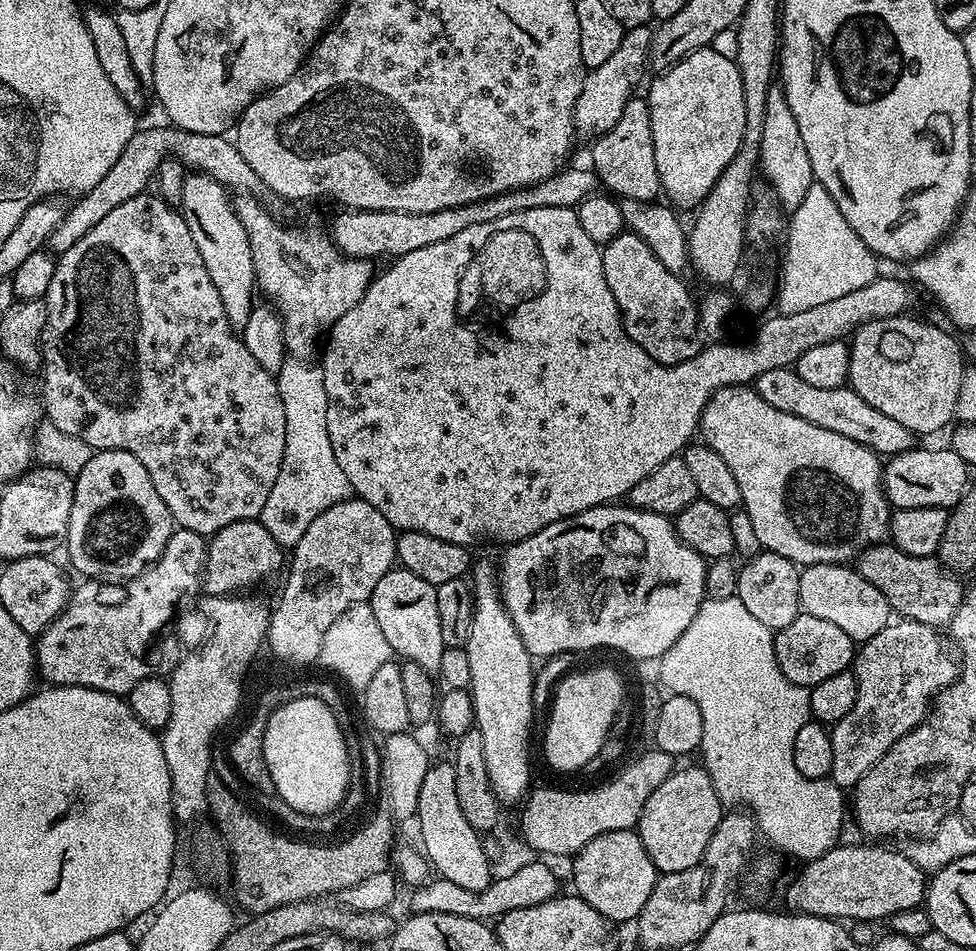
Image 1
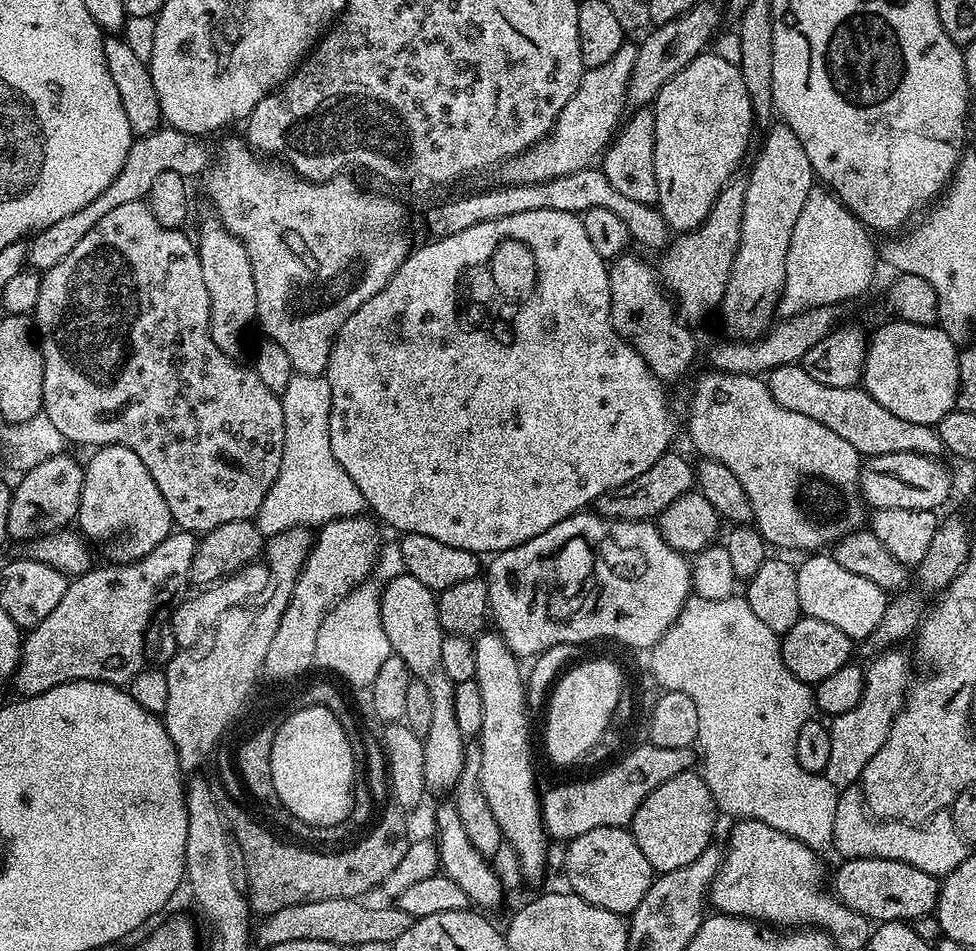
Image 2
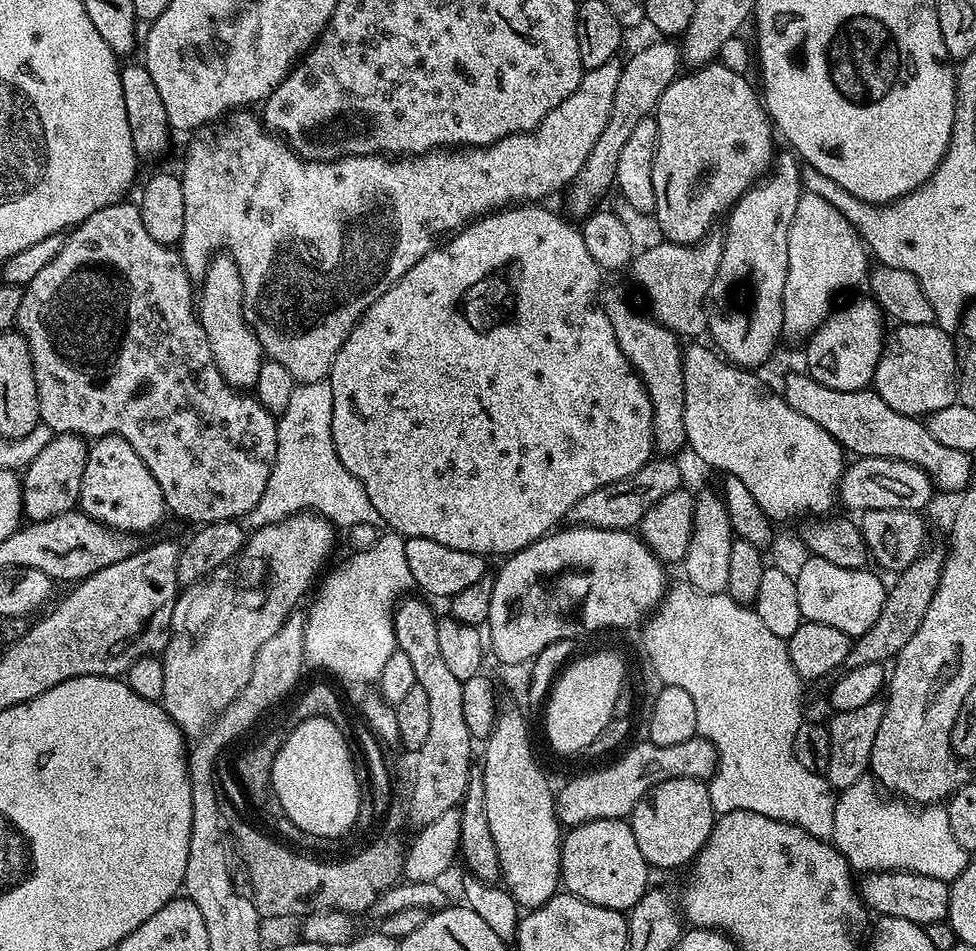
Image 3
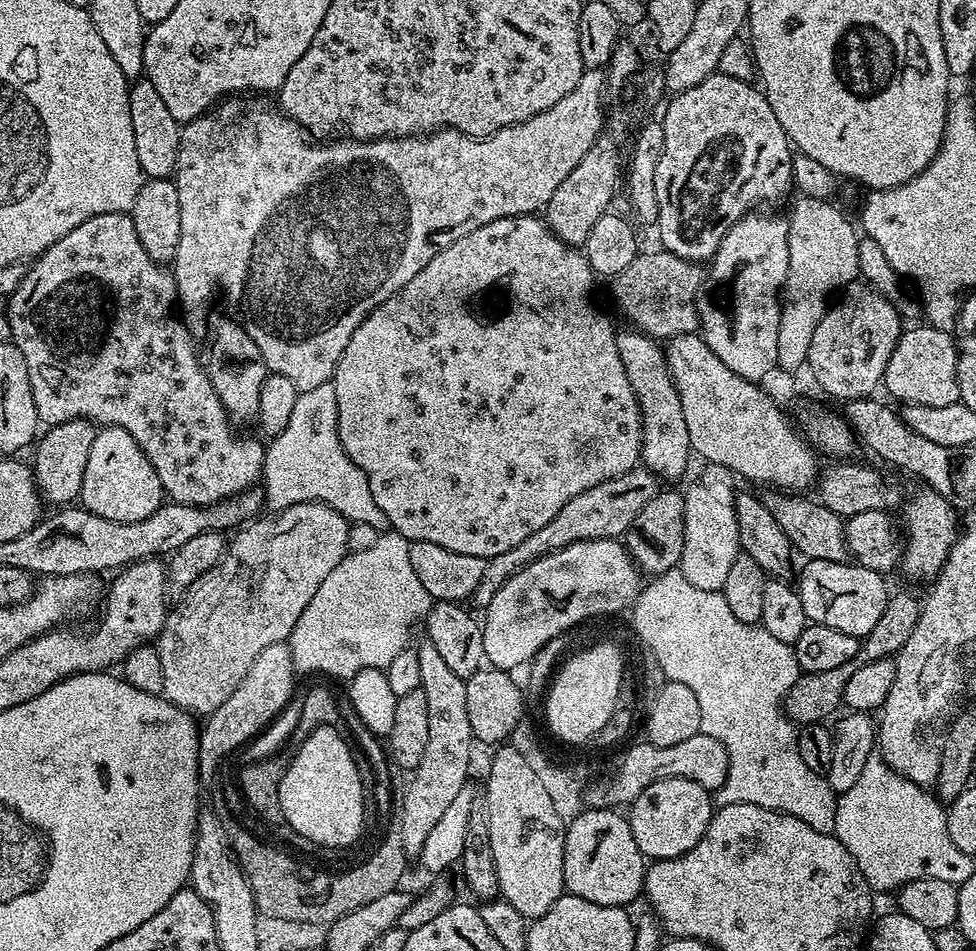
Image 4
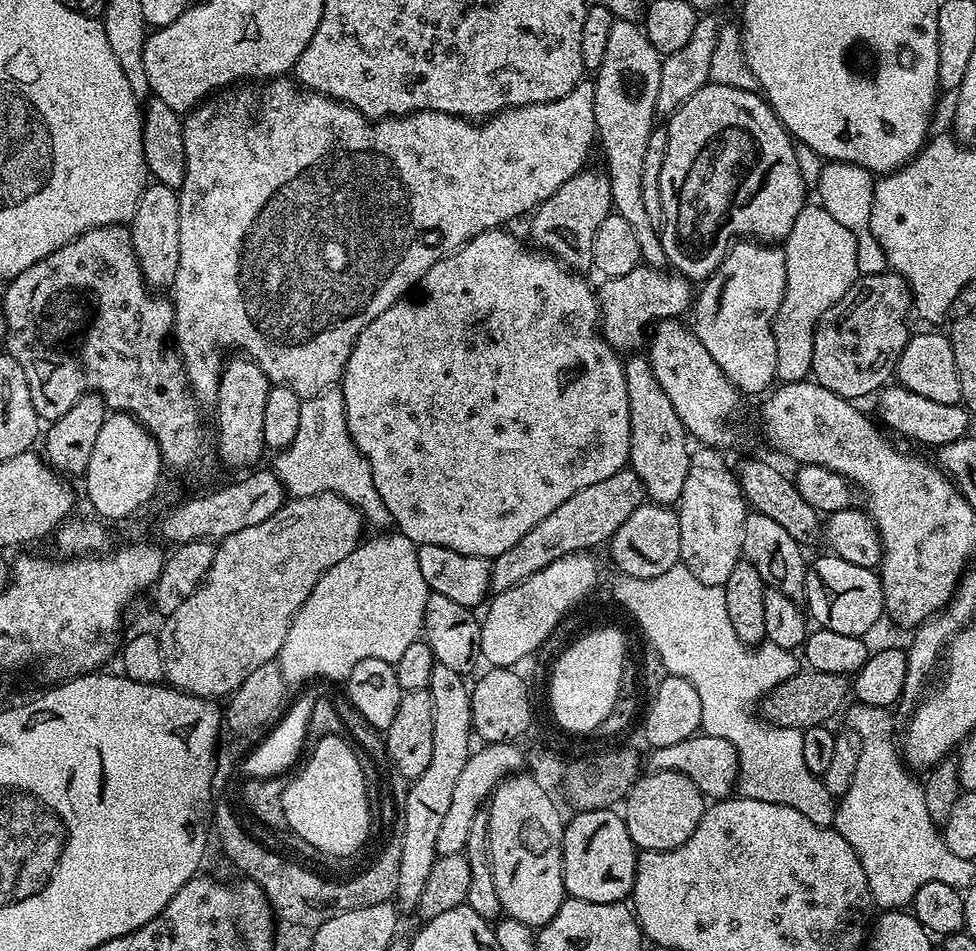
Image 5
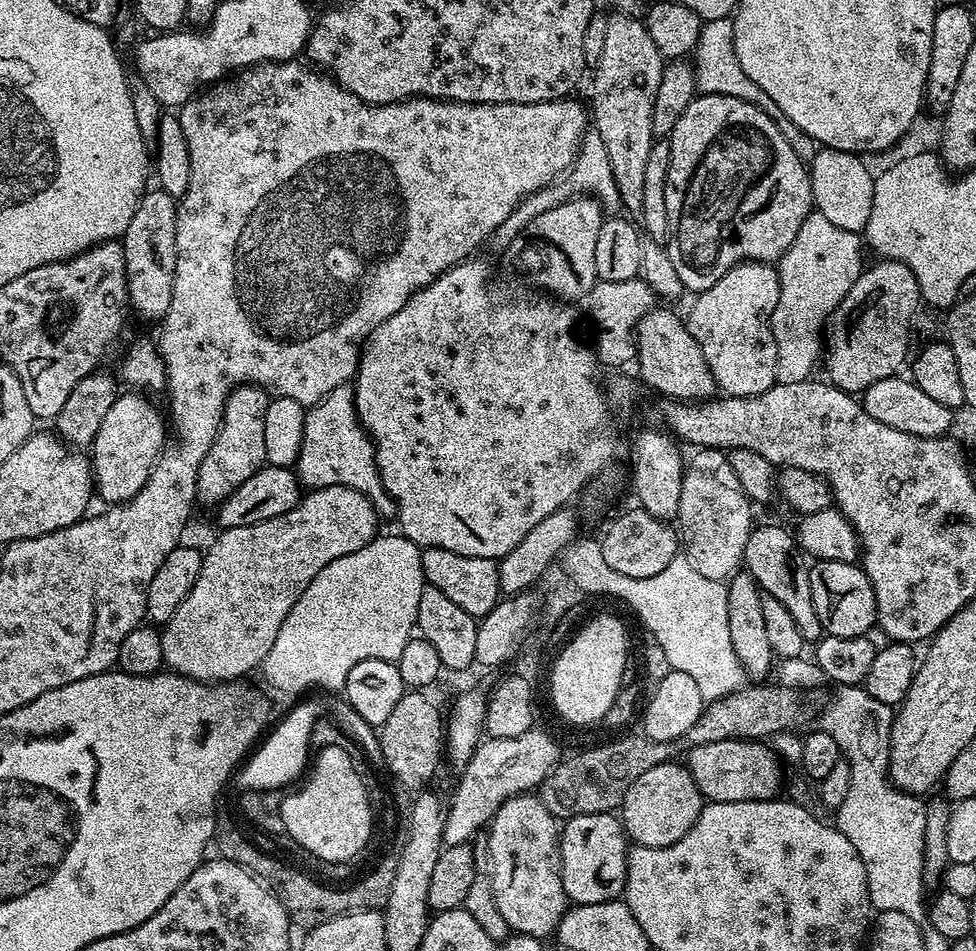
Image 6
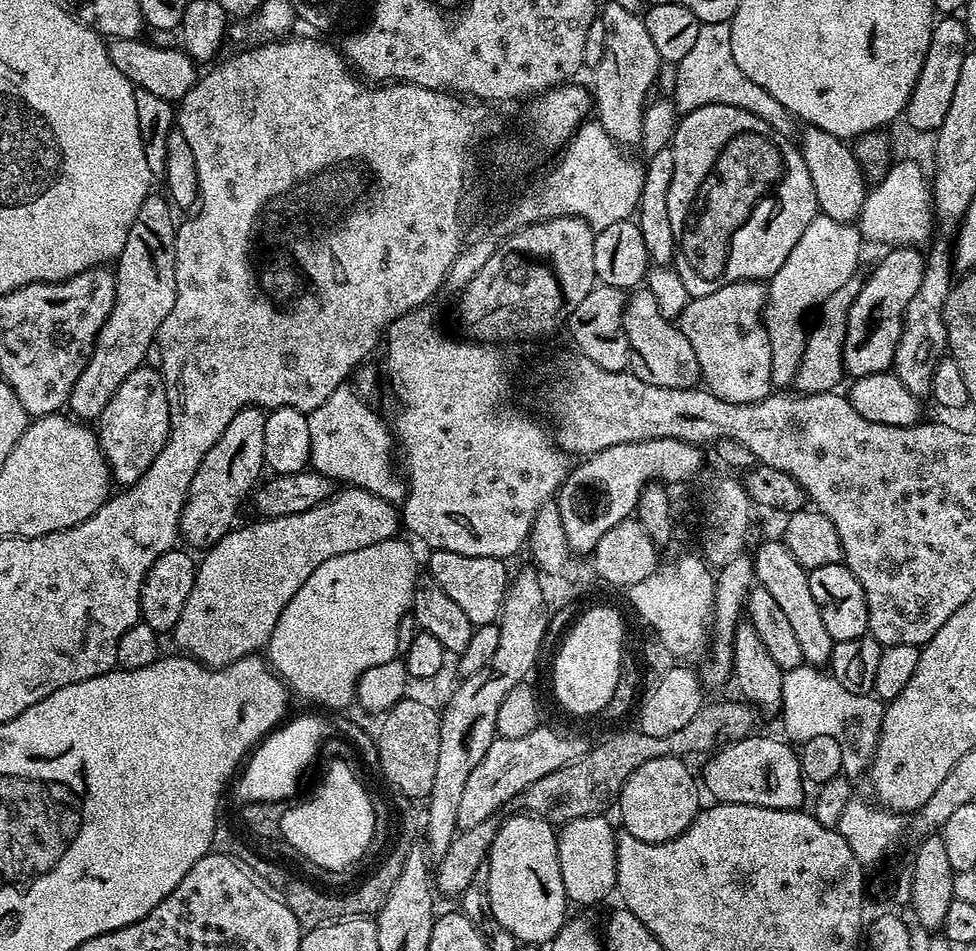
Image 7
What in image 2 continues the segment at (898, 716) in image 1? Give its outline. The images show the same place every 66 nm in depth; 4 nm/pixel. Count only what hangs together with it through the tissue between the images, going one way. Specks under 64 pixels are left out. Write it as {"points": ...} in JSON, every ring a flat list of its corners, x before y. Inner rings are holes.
{"points":[[899,647,889,648,887,652,867,661,864,689,862,698,858,698,858,706,854,706,854,710,846,710,846,714,831,721,830,762,826,762,826,770,822,775,838,790,853,787,859,781,862,770,866,770,866,762,870,762,870,758,882,750,882,742,886,742,890,726,904,707,904,697,908,695,913,679,913,661,910,656,908,661,907,654,900,651,904,650]]}

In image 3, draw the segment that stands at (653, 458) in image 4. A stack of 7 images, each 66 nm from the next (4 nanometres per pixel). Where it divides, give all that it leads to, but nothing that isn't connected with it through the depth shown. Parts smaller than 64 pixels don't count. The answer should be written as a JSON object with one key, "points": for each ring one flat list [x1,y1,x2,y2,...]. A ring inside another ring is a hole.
{"points":[[605,295,602,307,606,318,610,318,610,326,614,326,614,338,618,338,618,346,622,354,632,364,632,369,640,375,644,388,652,403,652,425,654,426,654,448,660,454,676,454,686,444,686,426,684,425,684,379,682,378,682,362,684,348,681,337,662,326,651,315,632,308,632,304,624,296]]}

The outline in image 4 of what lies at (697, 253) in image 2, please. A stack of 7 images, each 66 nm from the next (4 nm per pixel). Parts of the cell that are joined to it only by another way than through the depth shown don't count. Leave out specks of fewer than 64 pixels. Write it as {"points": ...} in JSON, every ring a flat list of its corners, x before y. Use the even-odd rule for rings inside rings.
{"points":[[663,250,641,251,634,262,611,281,616,308,628,319,627,323,660,342,699,329,698,301,705,283,705,269,697,261,678,258,678,254]]}

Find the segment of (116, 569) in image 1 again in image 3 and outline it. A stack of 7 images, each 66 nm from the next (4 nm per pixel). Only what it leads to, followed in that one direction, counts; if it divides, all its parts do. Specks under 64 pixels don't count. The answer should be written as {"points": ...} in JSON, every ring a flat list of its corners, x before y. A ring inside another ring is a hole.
{"points":[[101,436,91,441,88,457,86,458,86,470,82,474,82,490,80,491,79,511,84,515,104,524,107,528,113,528,119,532,141,534,156,528,160,519,166,516,164,507,164,495,150,470,146,470,146,462,134,454,134,446,126,442,121,436]]}

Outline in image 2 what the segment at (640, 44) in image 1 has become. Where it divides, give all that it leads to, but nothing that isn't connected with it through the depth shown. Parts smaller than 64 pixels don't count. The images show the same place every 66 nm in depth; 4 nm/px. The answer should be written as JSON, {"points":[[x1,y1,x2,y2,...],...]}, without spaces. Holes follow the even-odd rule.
{"points":[[625,42,618,54,610,58,610,62,602,62,602,66,594,66,585,71,584,83,580,85,574,98,570,98,570,102,562,106,562,114,556,119,551,132,534,147,504,161,502,171,507,183,546,182,566,174,574,174,583,168,591,168,601,159,604,149,612,143,613,136,621,127,622,117,625,115,624,104,629,103,628,79,634,70,636,50,635,43]]}

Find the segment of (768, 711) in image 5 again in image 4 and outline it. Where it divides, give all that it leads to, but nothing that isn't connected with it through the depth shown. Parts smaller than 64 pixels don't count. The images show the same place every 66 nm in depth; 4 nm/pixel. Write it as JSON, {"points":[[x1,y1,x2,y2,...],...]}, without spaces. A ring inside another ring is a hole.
{"points":[[893,591,886,602,886,610,882,610,882,618,878,618,878,626,874,626,870,634,862,637,858,654,854,654,850,662,838,666,835,670,805,672,798,678,798,682,794,682,794,686,790,686,790,690,784,695,782,705,788,719,797,726,803,726,827,721,827,716,835,717,844,703,846,682,850,682,850,678,858,670,862,670,866,662,878,662,895,657,900,648,906,646,906,638,910,638,914,626,918,626,921,603,919,595,916,597,912,592]]}

